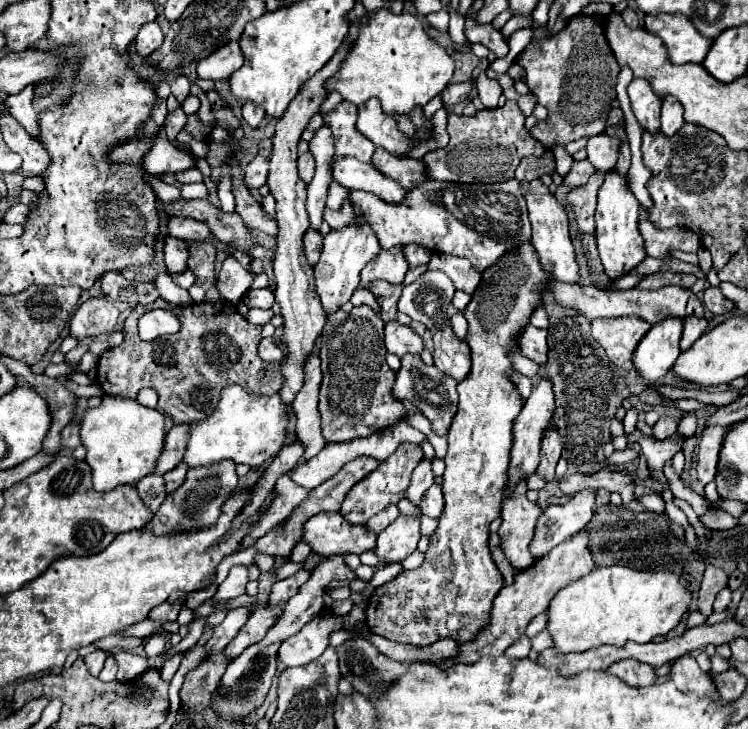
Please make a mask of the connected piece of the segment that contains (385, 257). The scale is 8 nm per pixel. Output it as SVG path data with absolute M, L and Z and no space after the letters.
M402 247L380 251L380 255L370 265L372 265L370 271L366 265L360 273L360 289L368 289L372 281L388 281L392 285L400 285L408 271L408 263L402 255Z

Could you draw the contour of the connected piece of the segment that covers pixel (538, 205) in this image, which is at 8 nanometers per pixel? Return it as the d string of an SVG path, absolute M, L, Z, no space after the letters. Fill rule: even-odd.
M540 179L530 181L530 191L526 193L526 201L528 201L528 215L530 215L530 223L532 223L532 245L540 257L540 267L546 275L550 275L556 281L568 281L568 283L576 283L578 281L578 261L576 261L576 253L570 241L570 233L568 233L568 217L562 209L562 205L556 201L556 197L550 193L548 187L544 187L540 183Z

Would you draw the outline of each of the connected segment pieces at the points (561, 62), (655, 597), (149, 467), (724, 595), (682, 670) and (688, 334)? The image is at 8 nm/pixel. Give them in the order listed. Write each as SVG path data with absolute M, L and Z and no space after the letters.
M592 3L582 9L588 19L574 19L554 37L546 37L542 27L522 51L520 65L526 69L526 85L538 103L548 109L548 117L538 121L530 129L530 135L546 149L606 131L606 119L616 99L616 77L620 73L600 25L600 19L610 9L612 5L608 3Z
M624 565L600 567L560 589L546 611L546 627L560 653L582 653L600 645L622 647L628 641L648 643L674 629L688 611L690 593L668 571L636 571Z
M106 395L102 405L86 409L80 419L80 439L86 447L86 463L92 469L96 491L108 491L116 485L134 485L140 477L154 471L154 463L164 443L164 415L132 399Z
M722 589L722 591L718 593L716 601L714 601L714 613L722 613L722 611L726 611L730 599L732 599L732 593L730 593L728 589Z
M686 655L672 663L672 681L682 693L696 693L698 697L708 697L710 701L718 699L716 685L708 673L704 673L696 659Z
M690 317L684 321L684 331L680 339L680 349L686 351L702 333L708 331L708 320L705 318Z

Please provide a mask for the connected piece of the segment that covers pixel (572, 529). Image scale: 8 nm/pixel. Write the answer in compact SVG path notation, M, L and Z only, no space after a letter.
M580 491L564 505L550 505L538 517L530 553L540 559L558 543L570 539L574 533L584 529L584 525L594 515L596 491Z

